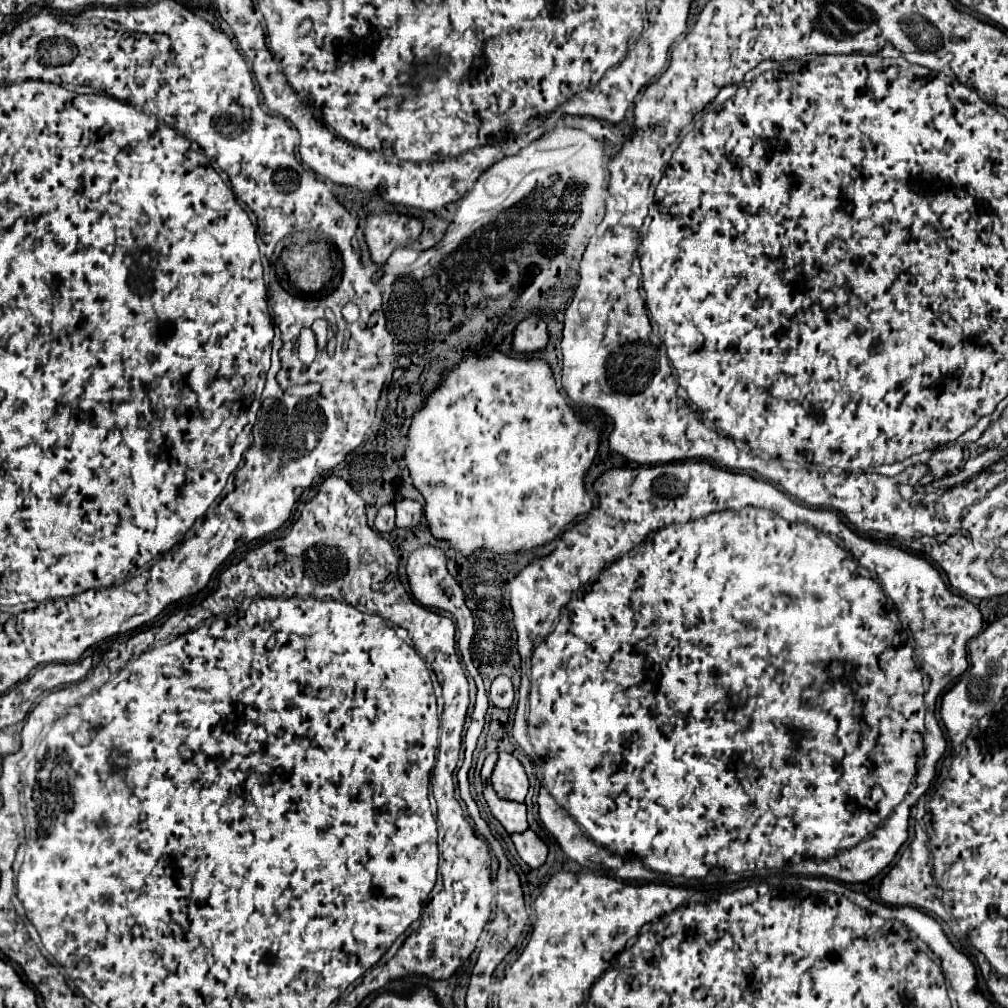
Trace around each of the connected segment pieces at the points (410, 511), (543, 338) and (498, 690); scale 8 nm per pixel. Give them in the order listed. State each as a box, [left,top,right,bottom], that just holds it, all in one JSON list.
[[396,500,422,526],[514,316,548,352],[490,676,514,710]]

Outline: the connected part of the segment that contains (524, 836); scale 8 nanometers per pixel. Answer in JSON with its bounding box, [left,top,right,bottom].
[512,830,548,868]

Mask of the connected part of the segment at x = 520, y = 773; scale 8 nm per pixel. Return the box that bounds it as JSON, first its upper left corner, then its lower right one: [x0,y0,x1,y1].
[492,752,528,802]

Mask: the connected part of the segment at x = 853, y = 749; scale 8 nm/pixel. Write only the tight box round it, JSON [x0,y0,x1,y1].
[510,460,982,884]

